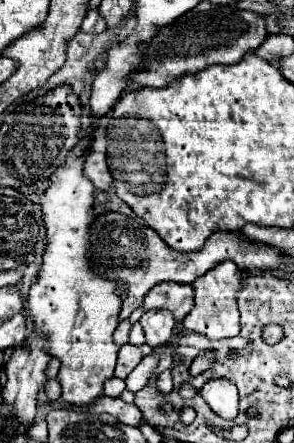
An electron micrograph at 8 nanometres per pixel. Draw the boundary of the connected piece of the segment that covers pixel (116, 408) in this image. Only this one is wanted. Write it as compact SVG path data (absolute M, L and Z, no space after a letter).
M105 396L97 398L87 412L91 412L91 414L103 414L103 412L107 412L107 414L115 416L117 420L127 422L131 426L139 426L141 424L141 418L143 418L141 412L139 412L139 408L135 404L127 404L123 400L105 398Z

